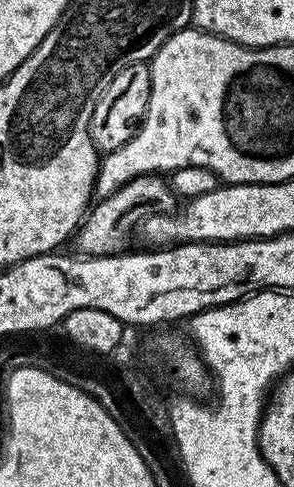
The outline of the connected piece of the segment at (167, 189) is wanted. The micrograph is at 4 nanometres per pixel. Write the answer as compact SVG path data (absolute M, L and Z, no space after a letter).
M159 174L140 175L136 179L131 179L114 194L103 196L99 202L87 212L74 236L74 244L76 243L77 247L75 250L84 257L119 255L129 250L131 243L128 242L132 239L132 230L135 227L137 230L151 215L166 215L175 212L178 207L178 199L169 180Z

